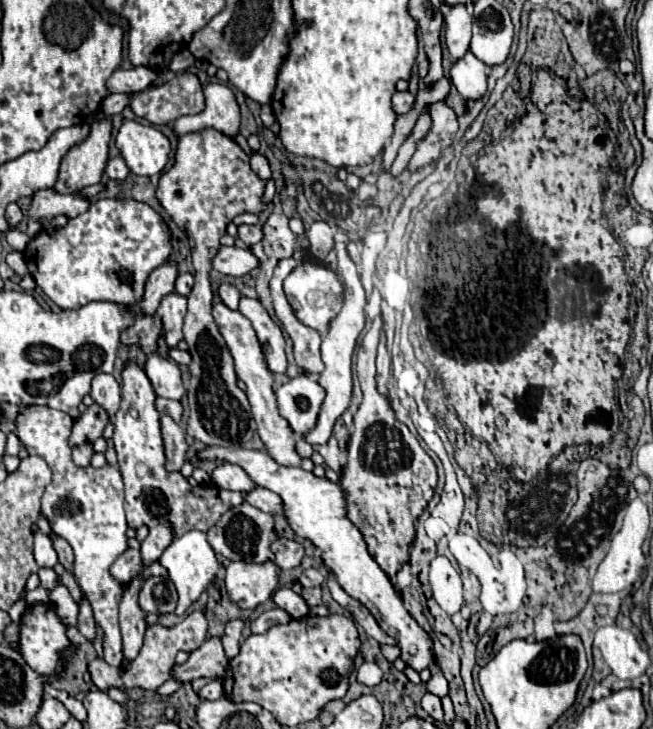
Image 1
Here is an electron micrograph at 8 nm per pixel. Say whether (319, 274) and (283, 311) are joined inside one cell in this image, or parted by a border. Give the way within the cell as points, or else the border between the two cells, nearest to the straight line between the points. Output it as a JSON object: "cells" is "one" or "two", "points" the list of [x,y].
{"cells":"two","points":[[300,262],[289,273],[289,276],[283,283],[285,295],[299,321],[307,325],[307,327],[312,327],[323,337]]}

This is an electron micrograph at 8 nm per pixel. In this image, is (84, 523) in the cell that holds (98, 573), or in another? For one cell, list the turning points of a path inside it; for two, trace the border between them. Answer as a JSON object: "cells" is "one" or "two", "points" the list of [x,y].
{"cells":"one","points":[[102,559]]}

